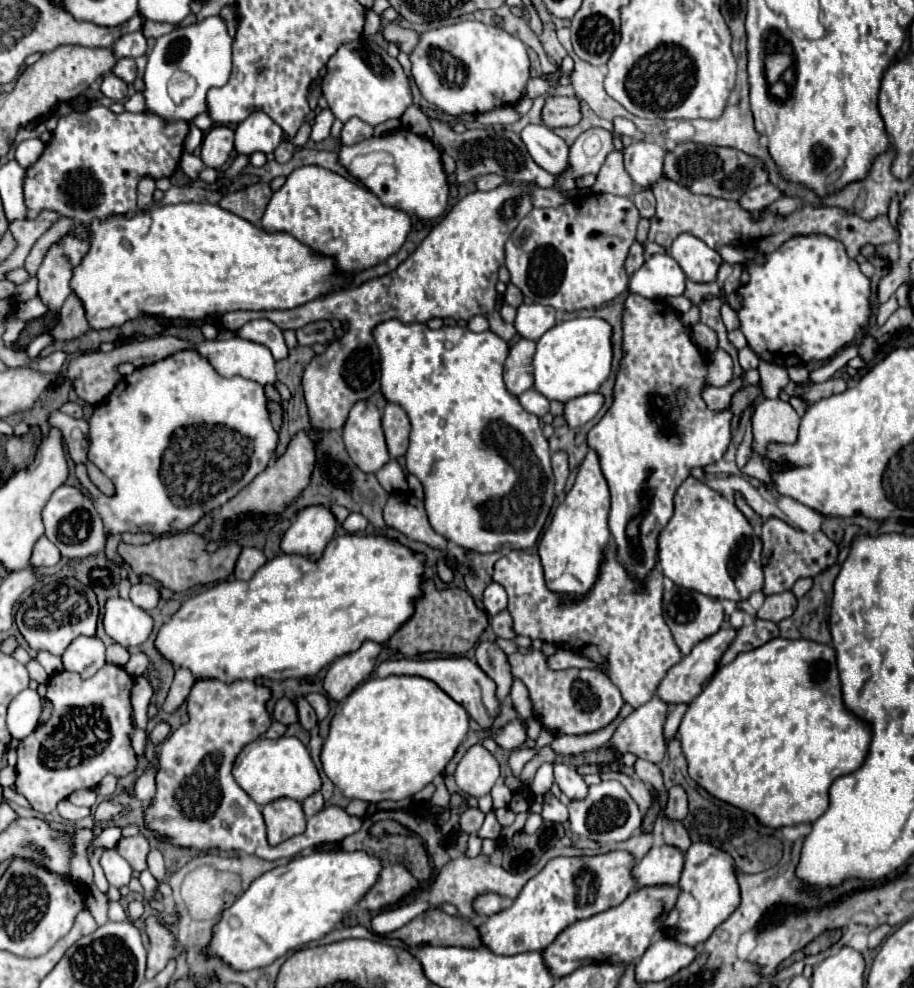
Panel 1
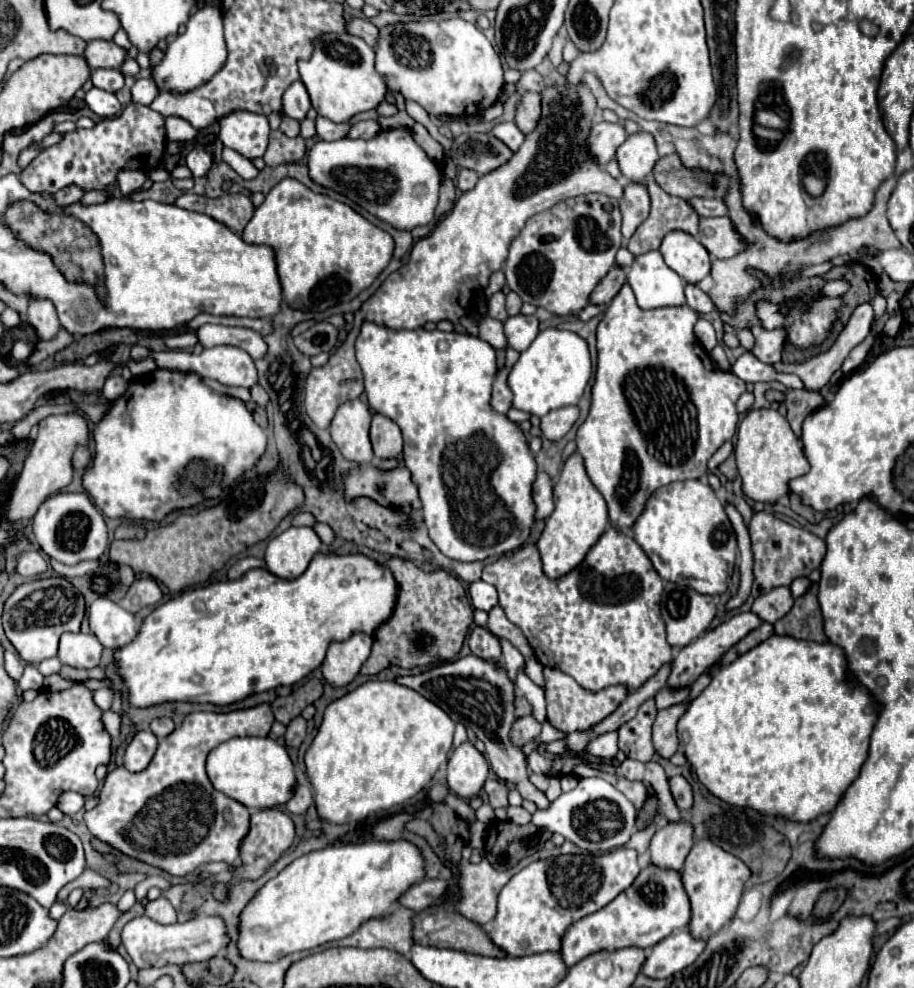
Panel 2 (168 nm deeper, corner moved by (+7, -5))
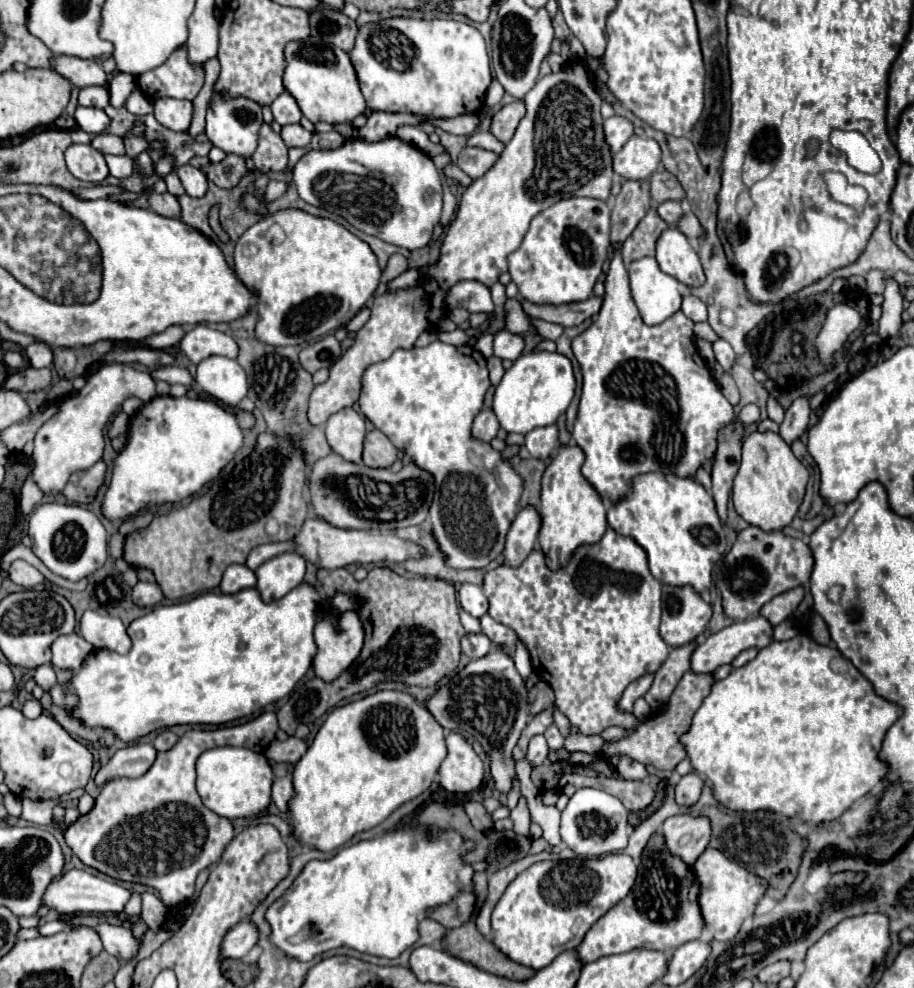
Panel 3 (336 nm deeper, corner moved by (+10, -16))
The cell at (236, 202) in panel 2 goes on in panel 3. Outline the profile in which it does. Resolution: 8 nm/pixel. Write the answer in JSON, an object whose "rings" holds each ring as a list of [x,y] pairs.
{"rings":[[[150,194],[150,208],[166,218],[180,218],[182,208],[180,202],[172,194]]]}

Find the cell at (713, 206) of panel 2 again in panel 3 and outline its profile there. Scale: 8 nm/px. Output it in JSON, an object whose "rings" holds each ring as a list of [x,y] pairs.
{"rings":[[[668,200],[668,202],[664,202],[664,204],[658,206],[658,214],[660,214],[668,224],[676,226],[676,224],[682,220],[684,210],[682,210],[680,202],[672,202],[672,200]]]}

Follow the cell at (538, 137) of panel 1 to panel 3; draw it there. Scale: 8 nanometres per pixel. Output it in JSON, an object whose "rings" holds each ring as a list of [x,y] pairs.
{"rings":[[[476,132],[468,138],[468,146],[476,146],[476,148],[484,148],[496,154],[504,152],[504,144],[500,140],[496,140],[496,136],[492,136],[492,132]]]}

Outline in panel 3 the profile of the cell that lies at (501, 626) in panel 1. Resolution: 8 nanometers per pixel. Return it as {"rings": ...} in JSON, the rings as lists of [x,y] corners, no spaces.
{"rings":[[[488,614],[482,616],[480,622],[482,622],[482,632],[492,640],[492,644],[496,644],[496,646],[510,646],[510,648],[516,646],[518,636],[516,636],[516,632],[512,628],[492,620]]]}

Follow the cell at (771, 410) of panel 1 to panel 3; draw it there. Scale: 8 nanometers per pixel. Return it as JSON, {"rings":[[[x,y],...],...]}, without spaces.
{"rings":[[[752,432],[742,442],[742,462],[734,478],[732,502],[736,512],[752,526],[768,530],[782,530],[792,522],[804,498],[808,484],[808,470],[792,454],[790,444],[778,432]]]}

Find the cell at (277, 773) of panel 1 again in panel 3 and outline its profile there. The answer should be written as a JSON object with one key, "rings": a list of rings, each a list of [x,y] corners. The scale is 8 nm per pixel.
{"rings":[[[212,748],[204,752],[196,762],[196,790],[206,808],[224,818],[256,818],[270,806],[270,790],[274,782],[272,766],[264,754],[248,748]]]}

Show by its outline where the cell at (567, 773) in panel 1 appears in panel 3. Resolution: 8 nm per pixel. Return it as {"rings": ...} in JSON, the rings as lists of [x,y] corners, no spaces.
{"rings":[[[534,736],[530,740],[530,746],[528,746],[528,752],[526,752],[526,760],[532,764],[532,766],[540,766],[544,764],[548,758],[548,744],[544,740],[544,736]]]}

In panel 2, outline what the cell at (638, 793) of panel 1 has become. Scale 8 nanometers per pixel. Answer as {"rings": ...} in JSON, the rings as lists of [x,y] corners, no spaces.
{"rings":[[[619,777],[615,787],[627,795],[627,799],[635,805],[635,809],[641,809],[641,805],[647,799],[647,787],[641,781],[627,781],[625,777]]]}

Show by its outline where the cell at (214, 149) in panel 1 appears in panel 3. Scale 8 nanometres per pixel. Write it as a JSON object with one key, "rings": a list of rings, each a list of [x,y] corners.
{"rings":[[[186,164],[186,166],[176,168],[176,174],[180,176],[180,180],[182,180],[184,188],[186,188],[186,194],[196,196],[196,198],[206,194],[206,190],[208,190],[208,178],[206,178],[206,174],[202,170]]]}

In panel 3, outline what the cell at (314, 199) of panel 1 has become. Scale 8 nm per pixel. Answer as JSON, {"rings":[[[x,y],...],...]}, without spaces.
{"rings":[[[284,208],[250,226],[234,250],[238,278],[260,294],[256,336],[266,344],[310,344],[356,316],[380,284],[382,268],[372,248],[342,224]]]}

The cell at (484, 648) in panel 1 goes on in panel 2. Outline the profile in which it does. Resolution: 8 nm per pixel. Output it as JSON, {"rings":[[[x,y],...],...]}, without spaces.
{"rings":[[[475,627],[471,631],[467,643],[469,643],[473,655],[477,655],[477,657],[491,659],[491,661],[499,661],[499,657],[501,657],[499,639],[485,627]]]}

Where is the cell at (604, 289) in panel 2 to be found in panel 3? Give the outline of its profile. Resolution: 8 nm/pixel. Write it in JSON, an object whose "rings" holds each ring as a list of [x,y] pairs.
{"rings":[[[590,296],[584,302],[576,302],[576,304],[562,304],[560,308],[552,308],[552,306],[536,306],[536,304],[528,304],[526,300],[522,300],[524,312],[546,320],[546,322],[554,322],[560,324],[564,328],[568,326],[578,326],[582,324],[586,318],[592,318],[600,312],[602,308],[602,298],[600,296]]]}

